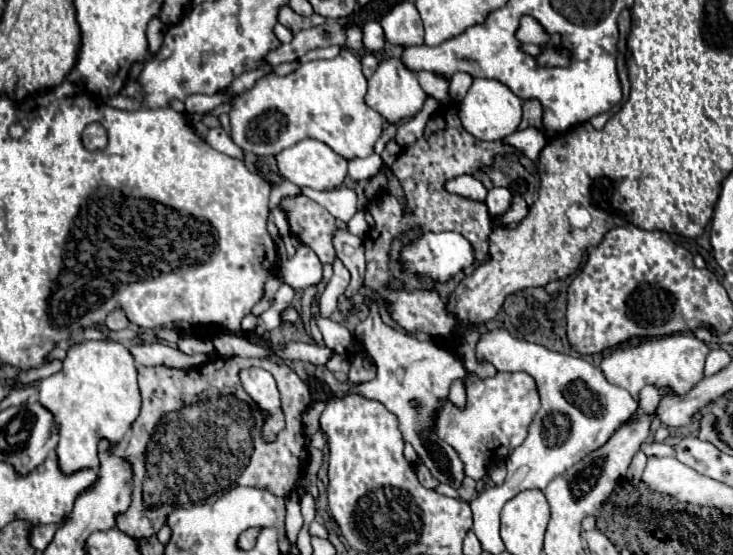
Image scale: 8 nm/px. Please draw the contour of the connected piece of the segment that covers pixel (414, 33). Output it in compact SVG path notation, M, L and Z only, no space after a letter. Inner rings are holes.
M413 2L397 4L383 20L381 28L387 42L393 46L421 46L423 44L423 22Z

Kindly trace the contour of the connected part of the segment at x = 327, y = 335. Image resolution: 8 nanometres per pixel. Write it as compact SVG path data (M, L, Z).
M315 298L311 300L311 318L313 318L315 324L319 326L325 344L327 344L333 352L337 352L337 354L347 352L347 344L351 342L353 336L349 334L349 330L347 330L345 326L339 326L339 324L335 324L333 320L323 318L323 316L319 314L319 300L315 300Z

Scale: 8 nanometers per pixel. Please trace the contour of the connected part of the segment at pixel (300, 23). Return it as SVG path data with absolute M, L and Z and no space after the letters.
M283 6L283 8L279 10L279 22L281 22L285 28L289 28L293 34L297 34L299 30L313 28L313 26L317 26L317 24L323 24L325 18L319 16L319 14L313 14L313 16L299 16L299 14L295 14L289 6Z

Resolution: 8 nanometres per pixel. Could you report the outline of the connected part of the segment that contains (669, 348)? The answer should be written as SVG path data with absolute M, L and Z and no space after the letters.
M671 334L659 340L643 340L621 344L613 348L601 360L601 372L605 374L607 382L625 388L635 400L639 398L639 390L643 386L663 386L671 388L677 394L685 394L691 386L695 386L703 378L703 364L709 354L709 346L697 340L693 334Z

